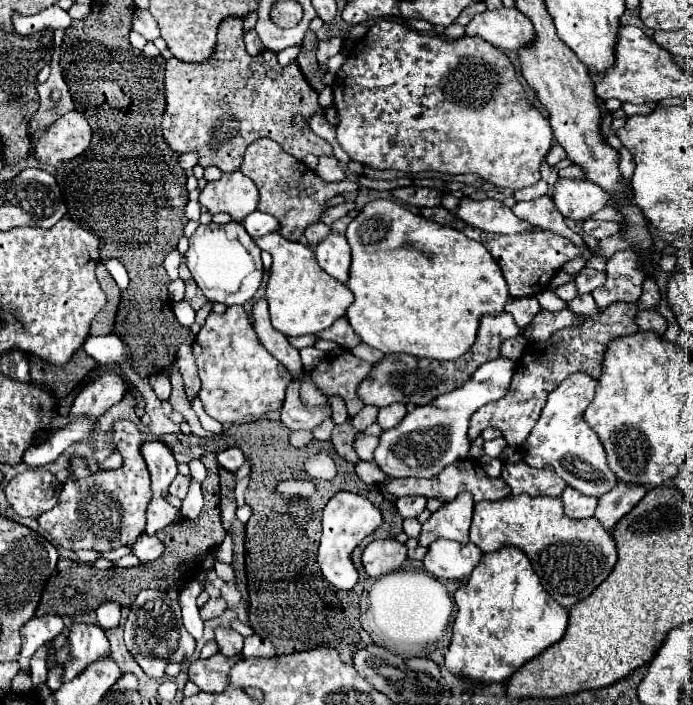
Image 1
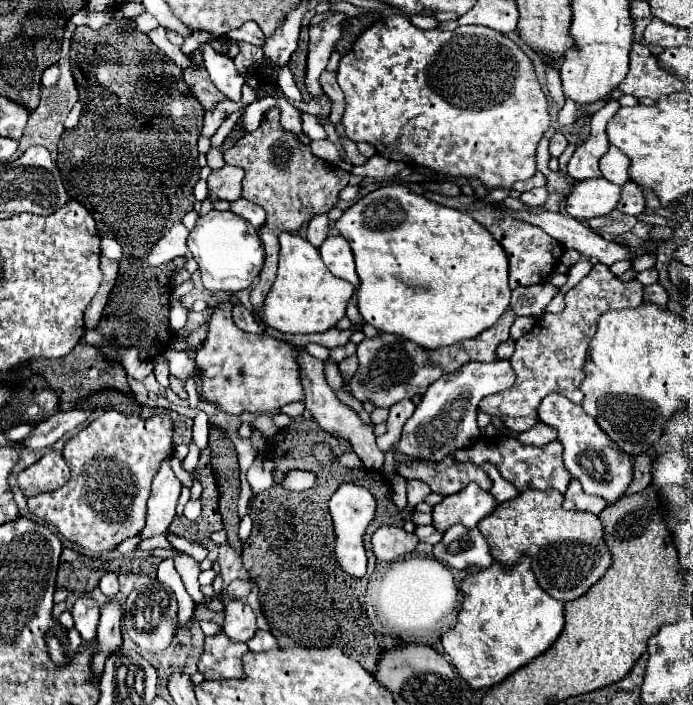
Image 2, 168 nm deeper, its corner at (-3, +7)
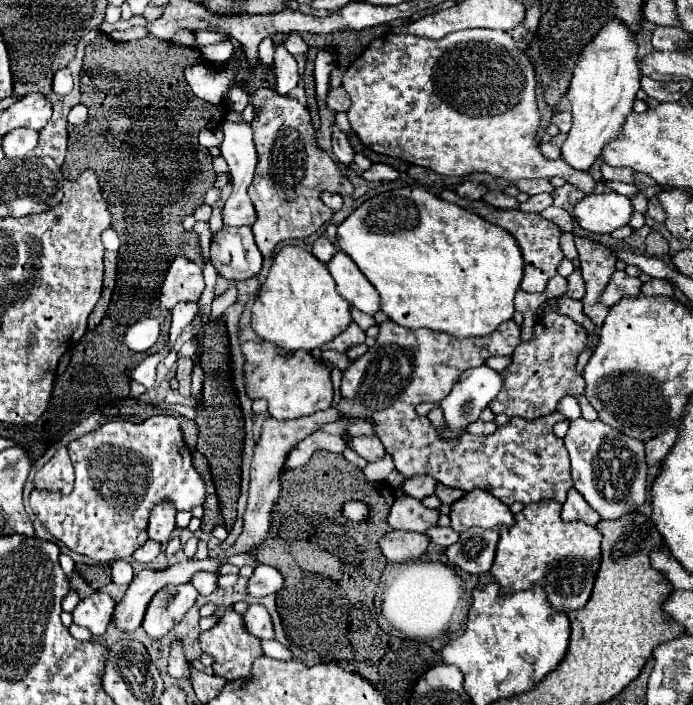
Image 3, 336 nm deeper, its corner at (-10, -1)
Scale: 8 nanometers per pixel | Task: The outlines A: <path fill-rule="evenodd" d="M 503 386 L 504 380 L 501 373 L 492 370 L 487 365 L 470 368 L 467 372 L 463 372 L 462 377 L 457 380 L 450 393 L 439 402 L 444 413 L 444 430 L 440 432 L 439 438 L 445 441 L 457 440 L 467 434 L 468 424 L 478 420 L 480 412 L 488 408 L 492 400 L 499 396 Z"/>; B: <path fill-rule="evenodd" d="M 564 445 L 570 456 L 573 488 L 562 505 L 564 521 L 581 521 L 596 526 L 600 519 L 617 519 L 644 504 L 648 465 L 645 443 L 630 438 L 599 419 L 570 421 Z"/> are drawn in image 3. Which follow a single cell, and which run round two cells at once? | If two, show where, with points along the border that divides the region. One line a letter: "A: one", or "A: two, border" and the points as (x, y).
A: one
B: two, border (573, 488), (587, 503), (601, 518)

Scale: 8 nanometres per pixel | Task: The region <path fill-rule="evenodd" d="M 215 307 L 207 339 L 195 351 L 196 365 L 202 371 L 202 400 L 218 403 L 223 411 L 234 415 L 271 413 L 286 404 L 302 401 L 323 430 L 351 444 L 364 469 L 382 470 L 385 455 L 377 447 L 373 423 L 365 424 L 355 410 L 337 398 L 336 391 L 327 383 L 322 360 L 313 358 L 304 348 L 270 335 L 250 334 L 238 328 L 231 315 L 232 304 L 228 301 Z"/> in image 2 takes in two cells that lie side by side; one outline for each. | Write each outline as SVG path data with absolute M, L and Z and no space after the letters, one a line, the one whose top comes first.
M228 301L215 307L207 339L195 351L196 365L202 371L201 399L218 403L223 411L234 415L271 413L305 399L296 347L270 335L250 334L238 328Z
M296 347L296 350L298 352L298 363L305 396L302 402L305 408L311 412L314 420L319 423L323 430L329 432L334 438L342 438L351 444L353 452L363 462L364 469L371 471L382 470L385 455L377 447L376 434L373 433L373 423L365 424L355 410L352 410L350 406L347 406L337 398L336 391L331 389L327 383L322 360L313 358L304 348Z

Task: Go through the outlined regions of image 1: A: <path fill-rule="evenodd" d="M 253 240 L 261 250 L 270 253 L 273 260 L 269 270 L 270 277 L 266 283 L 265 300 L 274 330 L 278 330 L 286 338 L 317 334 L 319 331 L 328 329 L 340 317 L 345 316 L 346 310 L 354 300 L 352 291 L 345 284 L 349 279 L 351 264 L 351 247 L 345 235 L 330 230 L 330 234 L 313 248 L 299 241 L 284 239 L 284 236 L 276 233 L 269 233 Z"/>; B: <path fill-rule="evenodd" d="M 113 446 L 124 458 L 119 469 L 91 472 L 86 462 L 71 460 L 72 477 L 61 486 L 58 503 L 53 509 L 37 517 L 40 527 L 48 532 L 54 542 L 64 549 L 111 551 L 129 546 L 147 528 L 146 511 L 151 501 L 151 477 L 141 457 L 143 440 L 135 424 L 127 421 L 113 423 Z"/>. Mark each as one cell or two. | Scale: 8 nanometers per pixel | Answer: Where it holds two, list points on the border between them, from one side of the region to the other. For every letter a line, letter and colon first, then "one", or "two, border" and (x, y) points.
A: two, border (313, 248), (316, 261), (329, 274), (344, 283)
B: one

